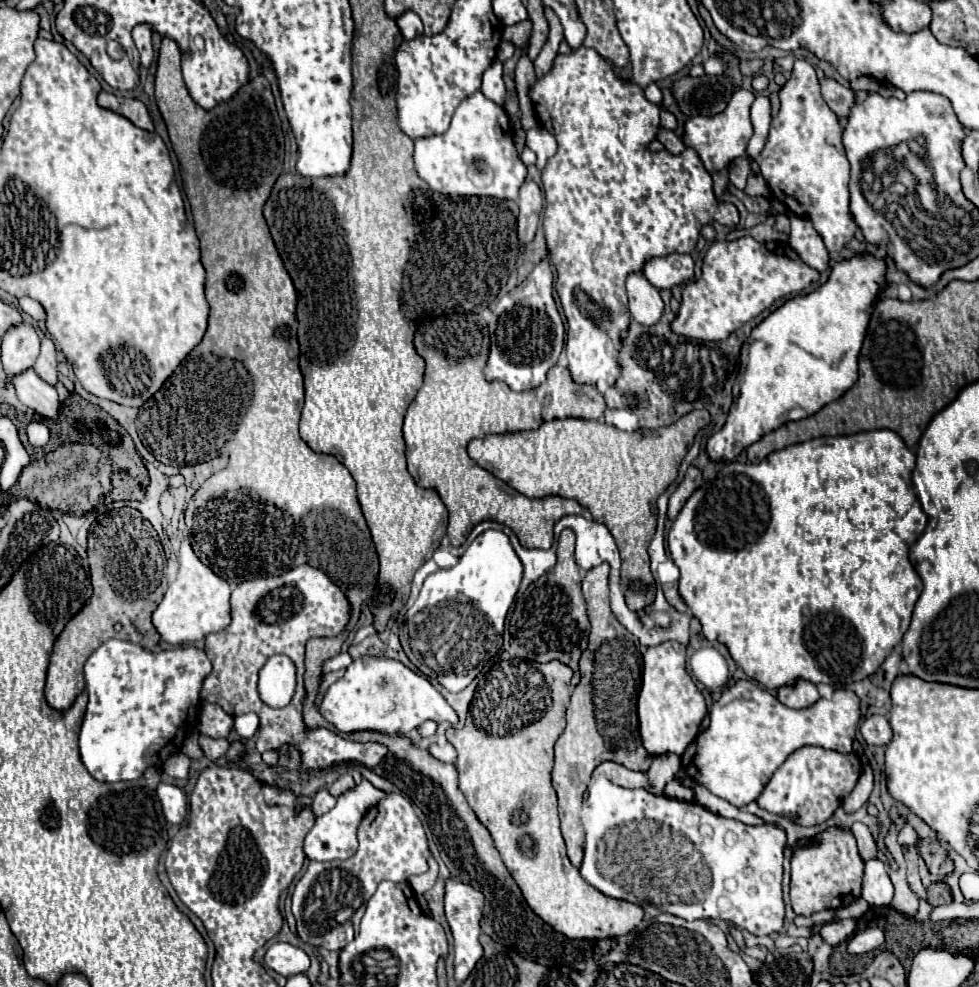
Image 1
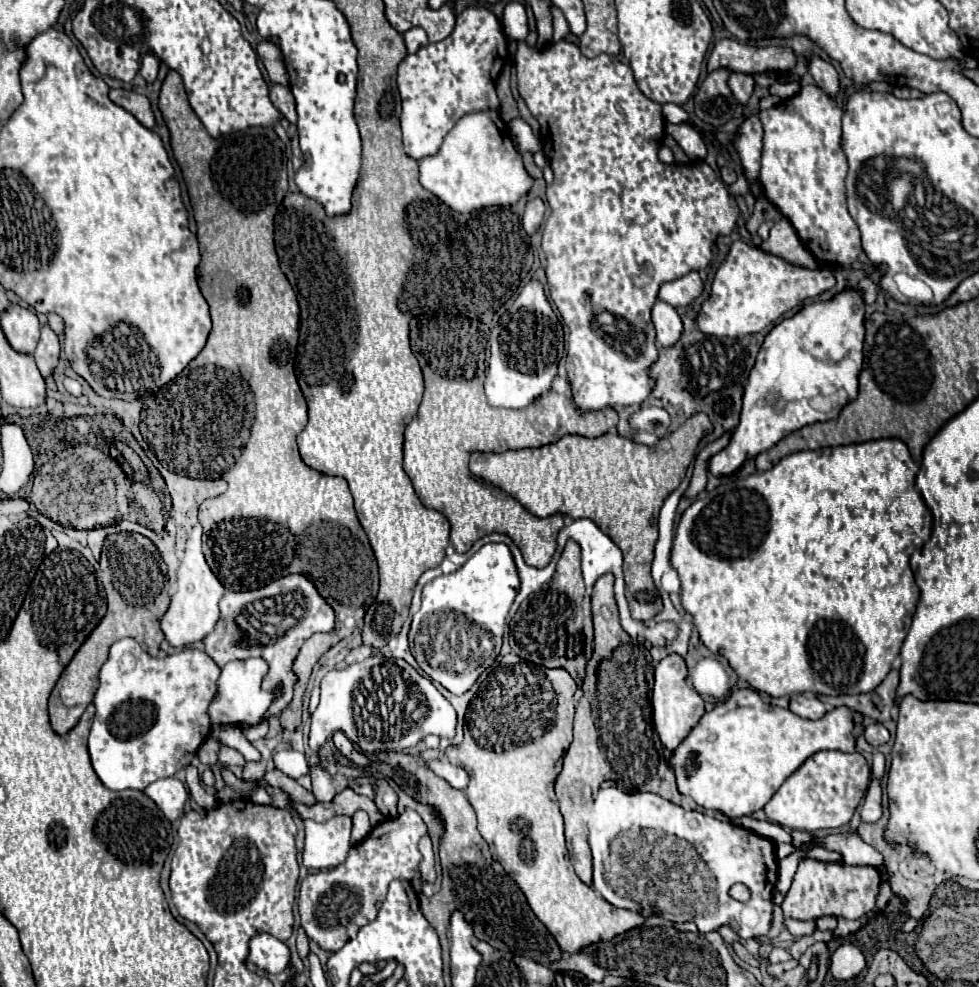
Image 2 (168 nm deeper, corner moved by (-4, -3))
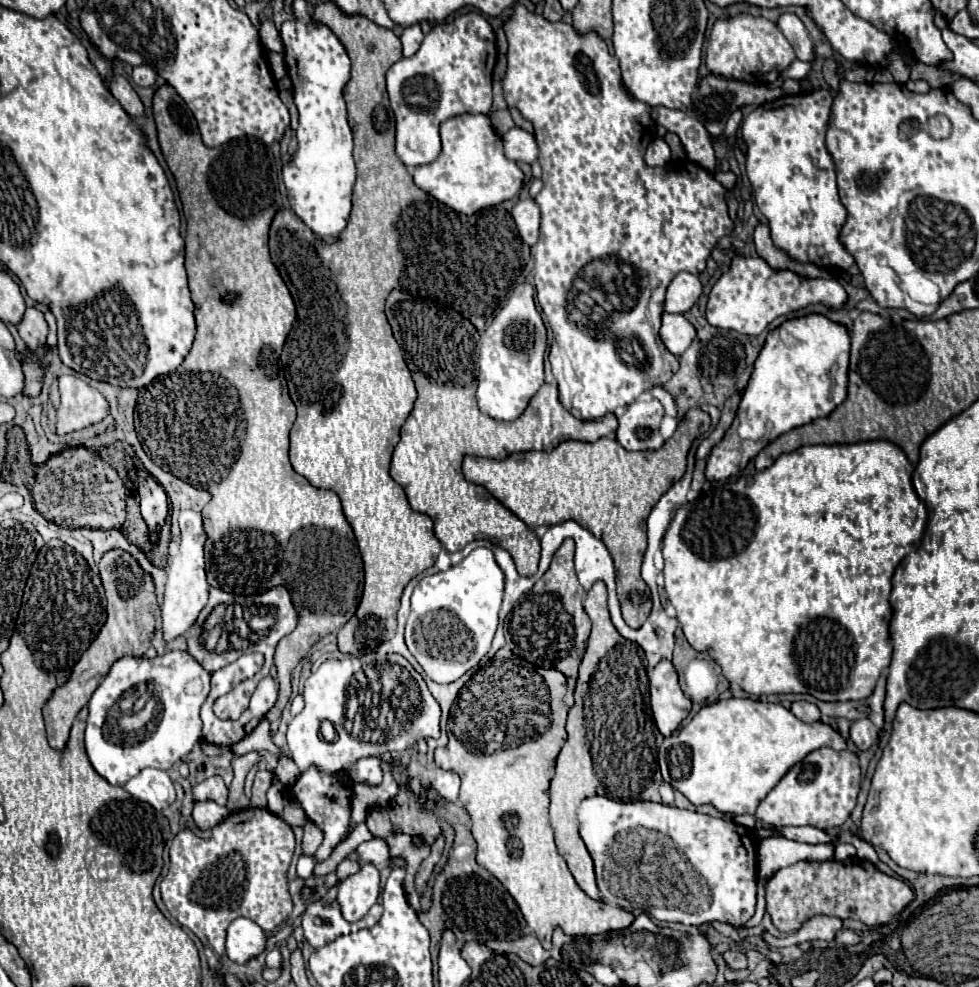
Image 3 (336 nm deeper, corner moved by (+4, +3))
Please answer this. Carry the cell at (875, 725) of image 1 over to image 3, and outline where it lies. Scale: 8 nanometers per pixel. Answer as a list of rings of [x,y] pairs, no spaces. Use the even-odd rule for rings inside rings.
[[[869,719],[851,723],[851,741],[861,751],[867,751],[877,741],[877,735],[879,735],[879,729]]]

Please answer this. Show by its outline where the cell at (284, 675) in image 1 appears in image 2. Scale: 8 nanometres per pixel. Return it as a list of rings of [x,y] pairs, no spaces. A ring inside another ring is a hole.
[[[229,663],[223,667],[221,677],[217,681],[217,689],[219,689],[219,697],[209,705],[209,715],[211,715],[211,723],[233,723],[237,727],[249,727],[255,725],[263,719],[263,713],[267,711],[267,707],[281,697],[281,685],[277,685],[273,691],[265,691],[261,687],[257,687],[251,679],[247,679],[247,671],[245,667],[237,667],[239,663]]]

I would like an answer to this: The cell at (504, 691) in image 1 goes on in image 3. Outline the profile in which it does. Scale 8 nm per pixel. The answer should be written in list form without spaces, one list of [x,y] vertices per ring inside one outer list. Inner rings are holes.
[[[485,657],[479,665],[481,667],[477,667],[477,671],[471,675],[469,685],[465,685],[459,693],[463,695],[463,719],[459,719],[461,713],[455,711],[453,703],[453,719],[449,719],[447,725],[449,743],[447,747],[439,747],[435,753],[435,763],[441,769],[455,771],[461,777],[459,799],[471,817],[471,835],[477,843],[477,863],[501,881],[501,885],[519,905],[529,931],[545,949],[551,947],[551,933],[555,927],[561,927],[571,937],[627,929],[633,923],[633,915],[629,911],[603,901],[593,901],[575,883],[565,859],[557,853],[554,832],[549,823],[549,781],[555,773],[555,759],[567,739],[565,719],[569,709],[563,703],[567,692],[565,675],[557,669],[537,669],[527,661],[513,665],[517,667],[517,673],[503,673],[503,663],[495,663],[493,657]],[[469,743],[487,743],[489,749],[483,753],[483,749],[479,749],[481,745],[475,745],[473,749],[477,751],[469,751]]]

